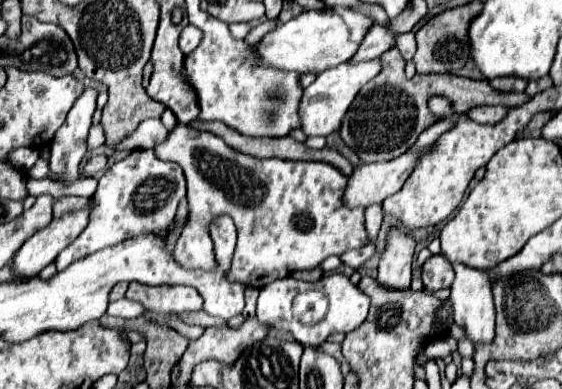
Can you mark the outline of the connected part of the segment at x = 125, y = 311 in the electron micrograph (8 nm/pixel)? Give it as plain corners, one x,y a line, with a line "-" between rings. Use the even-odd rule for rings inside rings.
119,299
115,303
109,303
109,311
107,315
113,315
113,317
123,317
123,319
135,319
139,315
145,315
145,307
141,307
139,303
133,303
129,299

